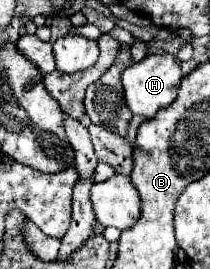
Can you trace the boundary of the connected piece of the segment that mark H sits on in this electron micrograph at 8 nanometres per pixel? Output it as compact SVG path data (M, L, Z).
M151 53L143 61L127 67L121 75L123 79L123 89L125 89L125 101L127 107L133 115L143 115L145 119L155 117L161 109L169 107L179 91L179 81L181 81L181 69L179 63L167 55L167 53Z

